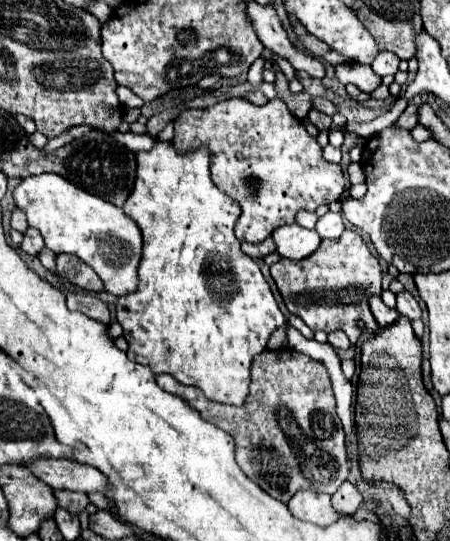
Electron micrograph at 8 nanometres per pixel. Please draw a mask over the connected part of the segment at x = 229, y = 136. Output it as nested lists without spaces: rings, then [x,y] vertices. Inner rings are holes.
[[[226,99],[226,101],[220,101],[220,103],[216,103],[216,105],[212,105],[212,107],[206,107],[206,109],[186,109],[186,111],[182,111],[182,113],[178,115],[178,119],[174,121],[174,139],[172,139],[172,143],[174,143],[174,147],[176,147],[178,153],[196,151],[196,149],[202,147],[202,145],[208,147],[208,153],[210,153],[210,175],[212,175],[214,185],[216,185],[218,189],[222,189],[226,195],[230,195],[232,199],[236,199],[236,201],[240,203],[240,207],[242,207],[242,215],[238,217],[236,225],[234,225],[234,235],[236,235],[236,239],[240,239],[240,241],[262,243],[266,237],[272,235],[274,229],[278,229],[278,227],[282,227],[282,225],[292,225],[292,223],[296,223],[296,213],[298,213],[298,211],[316,211],[320,205],[328,205],[328,203],[332,203],[332,201],[338,201],[340,195],[342,195],[342,191],[344,191],[344,173],[342,173],[340,165],[338,165],[338,163],[328,163],[328,161],[322,157],[322,147],[318,145],[316,137],[308,135],[308,131],[304,129],[302,121],[296,119],[280,99],[272,99],[272,101],[268,101],[268,103],[262,105],[262,107],[258,107],[258,105],[254,105],[254,103],[246,101],[246,99]]]

